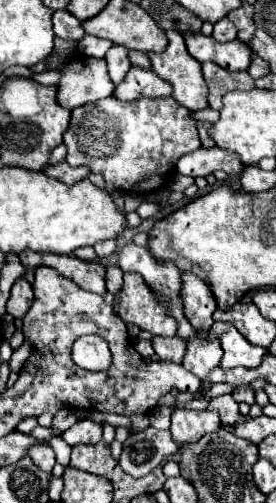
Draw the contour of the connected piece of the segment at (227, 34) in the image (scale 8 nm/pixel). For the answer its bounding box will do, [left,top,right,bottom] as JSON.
[213,18,237,42]

